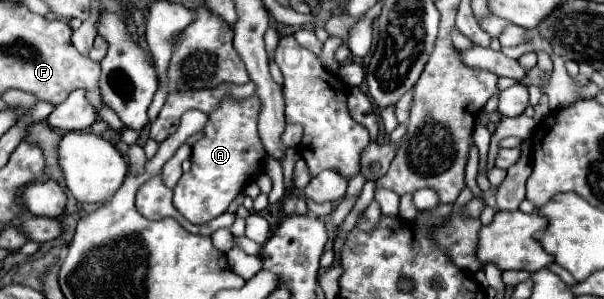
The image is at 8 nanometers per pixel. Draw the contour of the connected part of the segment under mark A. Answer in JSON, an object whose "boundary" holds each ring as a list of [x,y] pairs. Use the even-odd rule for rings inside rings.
{"boundary":[[[256,96],[242,102],[224,98],[222,106],[210,114],[204,138],[192,148],[192,170],[182,176],[174,188],[174,206],[192,224],[206,224],[224,214],[250,178],[254,180],[260,172],[264,164],[264,146],[258,136],[258,110],[260,102]]]}

